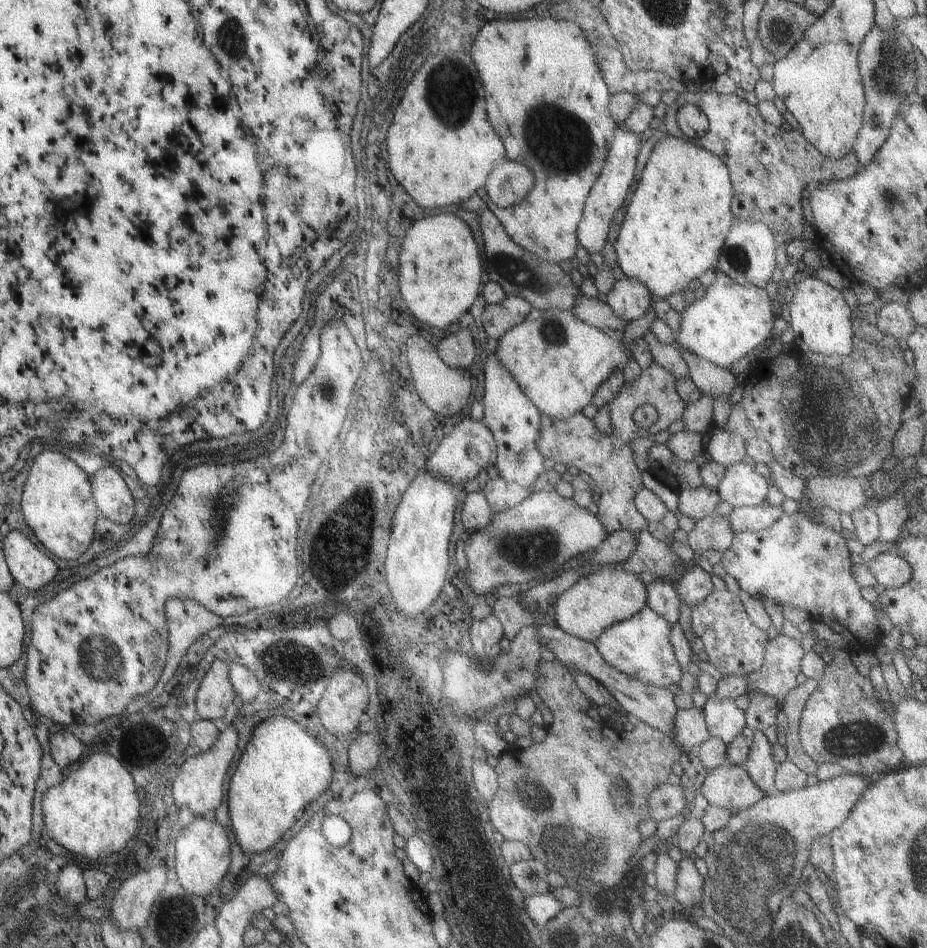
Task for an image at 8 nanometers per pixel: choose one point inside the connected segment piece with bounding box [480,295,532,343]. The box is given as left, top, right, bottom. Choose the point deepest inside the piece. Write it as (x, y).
(497, 318)

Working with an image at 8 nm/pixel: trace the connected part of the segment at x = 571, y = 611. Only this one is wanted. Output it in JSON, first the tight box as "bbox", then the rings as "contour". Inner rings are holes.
{"bbox":[551,565,646,643],"contour":[[[605,565],[597,572],[581,576],[553,602],[551,612],[554,624],[563,632],[592,643],[605,628],[633,616],[646,606],[646,585],[637,575]]]}

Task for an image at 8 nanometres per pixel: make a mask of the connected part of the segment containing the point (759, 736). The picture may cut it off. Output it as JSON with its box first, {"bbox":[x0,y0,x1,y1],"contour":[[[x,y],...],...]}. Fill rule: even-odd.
{"bbox":[742,730,776,794],"contour":[[[754,730],[747,758],[742,763],[747,776],[751,778],[751,782],[757,788],[761,788],[765,794],[776,792],[775,786],[773,786],[775,764],[770,753],[771,747],[767,738],[763,736],[763,732]]]}

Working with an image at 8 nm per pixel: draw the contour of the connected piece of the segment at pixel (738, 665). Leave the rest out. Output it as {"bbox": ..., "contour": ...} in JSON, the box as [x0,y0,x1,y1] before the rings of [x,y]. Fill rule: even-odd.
{"bbox":[690,587,768,676],"contour":[[[713,587],[713,590],[701,602],[691,606],[690,611],[691,632],[703,643],[707,662],[715,670],[722,675],[743,676],[757,670],[763,664],[763,652],[768,641],[767,634],[751,624],[736,593]]]}

